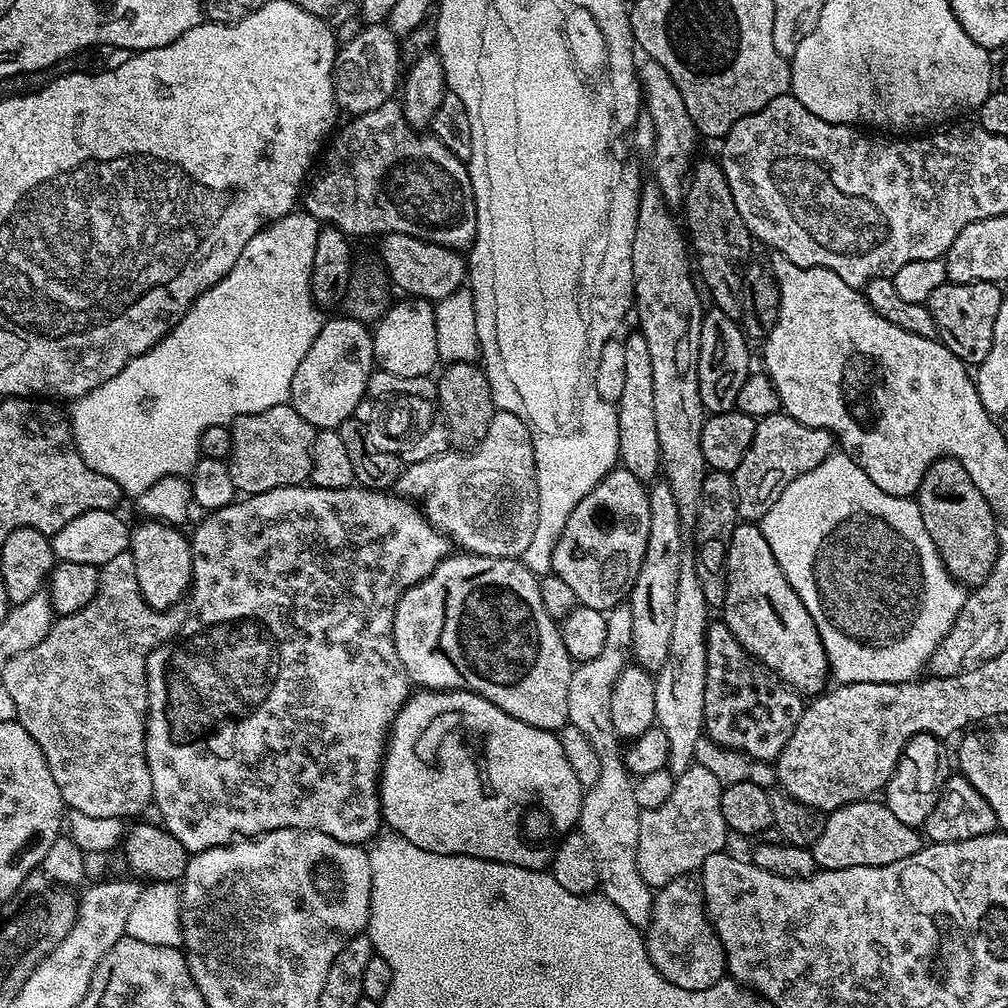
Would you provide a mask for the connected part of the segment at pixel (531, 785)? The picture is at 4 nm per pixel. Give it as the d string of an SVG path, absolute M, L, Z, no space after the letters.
M416 690L400 707L392 722L390 735L386 740L386 751L382 761L382 775L378 785L380 793L380 814L385 825L393 828L397 837L411 842L422 850L451 856L473 856L479 860L493 860L499 864L513 864L519 868L544 870L551 865L556 845L577 827L580 819L580 804L584 800L580 777L570 766L564 752L561 737L545 728L535 728L510 714L506 714L494 702L482 698L476 692L463 690Z

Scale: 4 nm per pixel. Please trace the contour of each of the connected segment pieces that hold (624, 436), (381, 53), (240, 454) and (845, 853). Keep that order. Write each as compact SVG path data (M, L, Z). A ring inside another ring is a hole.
M632 330L628 337L623 337L625 358L625 382L621 398L616 404L616 417L620 431L620 460L623 467L629 468L642 481L651 481L652 475L659 473L662 468L660 459L660 443L658 442L658 426L654 422L654 366L650 366L650 350L648 339L639 330Z
M383 23L368 24L353 38L346 41L336 53L332 74L332 87L336 102L341 109L351 114L378 110L378 106L389 103L397 95L402 80L402 48L397 37Z
M285 402L278 406L270 406L270 410L262 410L254 414L246 414L245 416L238 416L232 421L230 425L232 434L232 454L227 461L230 474L234 478L234 486L237 490L244 494L255 494L258 492L269 492L275 488L294 488L303 485L305 481L311 477L312 474L312 451L314 450L314 438L316 437L317 429L313 428L310 422L306 422L306 418L302 418L302 414L298 414L298 410L294 410L291 403Z
M879 799L853 800L851 804L827 813L820 837L812 844L811 853L817 869L849 868L850 866L886 866L912 856L922 846L922 836L917 829L898 822L890 814L887 804Z

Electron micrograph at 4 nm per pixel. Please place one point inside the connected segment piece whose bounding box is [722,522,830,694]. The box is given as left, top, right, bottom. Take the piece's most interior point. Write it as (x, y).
(763, 610)

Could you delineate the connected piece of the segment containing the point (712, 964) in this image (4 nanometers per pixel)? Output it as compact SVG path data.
M678 876L668 884L659 888L652 898L652 913L646 931L643 933L644 948L652 965L674 986L682 986L682 990L706 990L714 986L726 976L726 957L724 947L716 936L716 929L708 918L708 910L704 907L704 893L701 885L688 876Z

